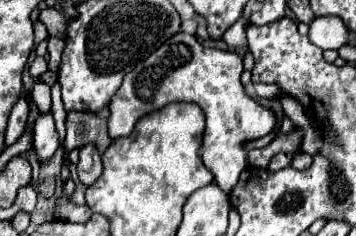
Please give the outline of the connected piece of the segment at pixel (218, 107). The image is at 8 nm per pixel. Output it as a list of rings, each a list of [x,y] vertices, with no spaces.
[[[179,32],[125,74],[121,88],[109,102],[109,136],[113,140],[129,136],[139,118],[159,110],[161,106],[171,102],[193,102],[207,118],[201,142],[201,160],[213,172],[217,186],[229,194],[247,164],[243,144],[265,136],[275,126],[275,114],[245,94],[239,80],[241,72],[243,60],[239,54],[231,50],[203,48],[195,36]]]

